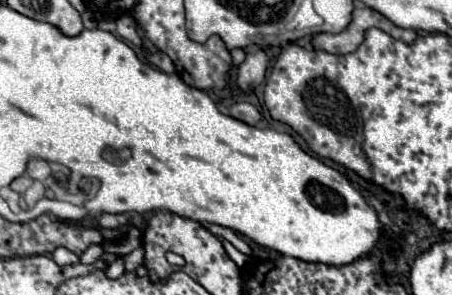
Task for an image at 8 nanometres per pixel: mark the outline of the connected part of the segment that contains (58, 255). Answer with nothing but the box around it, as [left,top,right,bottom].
[53,248,79,266]

